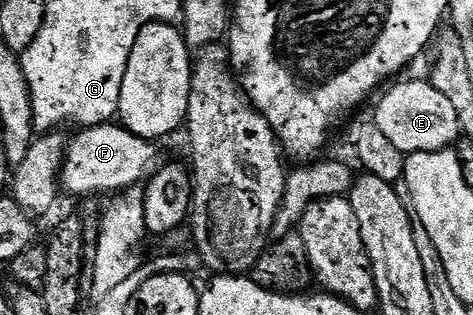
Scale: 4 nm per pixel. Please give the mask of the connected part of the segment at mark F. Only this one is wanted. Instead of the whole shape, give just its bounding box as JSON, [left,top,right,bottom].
[59,124,158,197]

